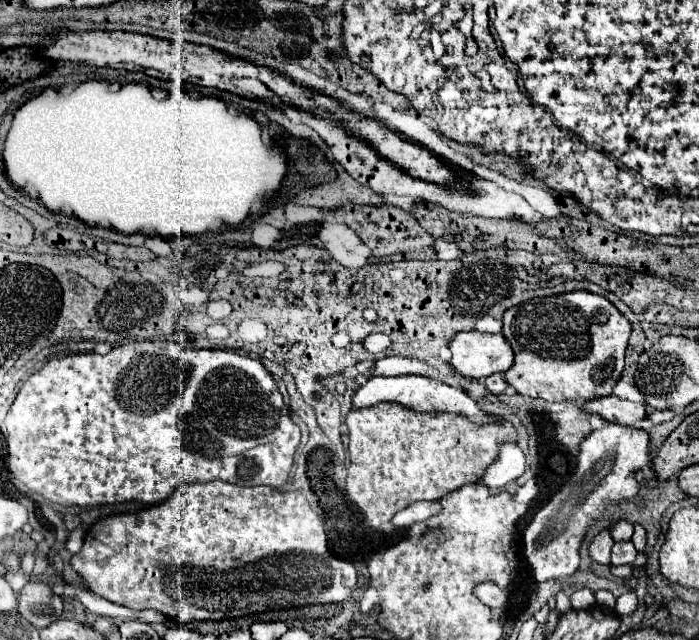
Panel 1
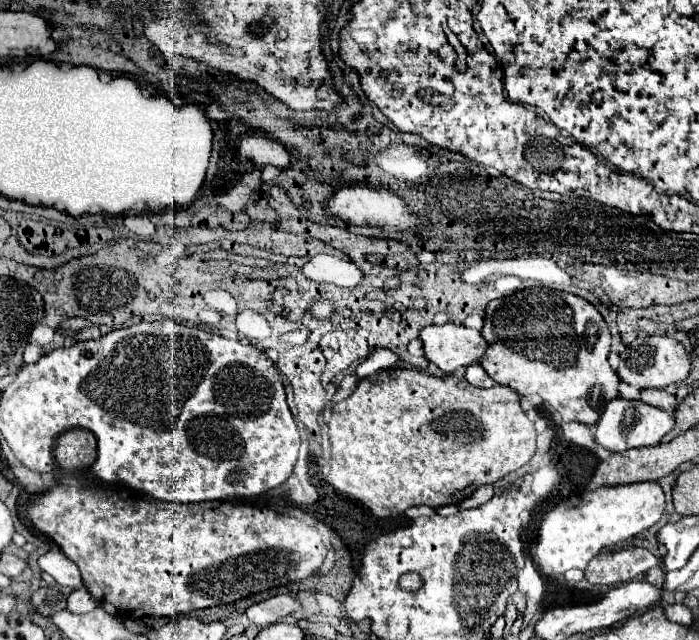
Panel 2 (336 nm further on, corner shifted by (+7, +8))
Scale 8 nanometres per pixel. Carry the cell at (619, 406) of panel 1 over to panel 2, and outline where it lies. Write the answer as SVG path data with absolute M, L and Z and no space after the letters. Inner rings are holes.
M654 388L642 390L640 400L646 402L646 404L652 404L652 406L658 406L662 410L668 410L668 412L672 412L674 406L678 406L678 402L680 402L672 392L668 392L668 390L654 390Z

